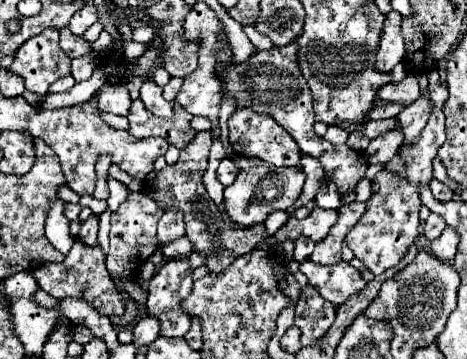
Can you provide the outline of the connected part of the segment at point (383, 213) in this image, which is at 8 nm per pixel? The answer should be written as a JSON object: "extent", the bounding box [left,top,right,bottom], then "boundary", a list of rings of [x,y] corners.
{"extent":[345,70,447,274],"boundary":[[[431,70],[427,74],[429,78],[429,94],[433,102],[433,116],[429,118],[427,126],[423,128],[423,134],[419,134],[419,142],[413,144],[403,144],[399,148],[399,158],[405,162],[403,176],[397,172],[391,172],[383,168],[375,178],[373,178],[373,194],[367,200],[367,210],[363,212],[363,218],[349,230],[345,244],[353,250],[353,254],[367,264],[367,268],[375,274],[385,272],[387,268],[393,268],[399,264],[399,260],[407,254],[409,246],[419,240],[419,206],[421,198],[419,192],[421,188],[429,186],[433,180],[433,166],[431,160],[437,156],[439,146],[445,142],[445,116],[441,112],[445,100],[447,100],[447,90],[439,86],[439,74],[437,70]]]}

